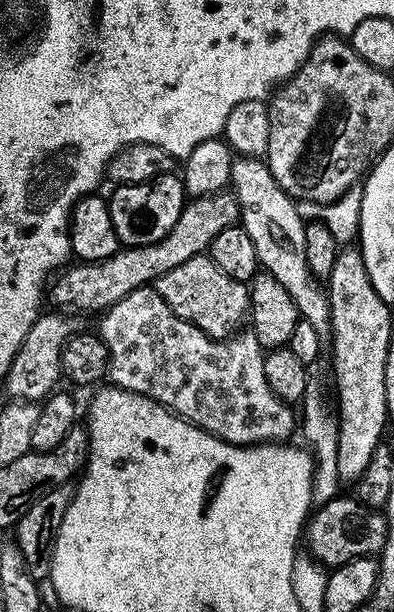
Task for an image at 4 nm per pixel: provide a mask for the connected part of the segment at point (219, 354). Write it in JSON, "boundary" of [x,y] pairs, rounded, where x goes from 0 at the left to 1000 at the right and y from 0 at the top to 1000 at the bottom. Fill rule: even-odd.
{"boundary":[[[360,467],[305,493],[292,493],[266,511],[246,534],[272,570],[272,618],[310,637],[378,647],[393,657],[487,690],[541,712],[594,729],[660,729],[668,722],[726,724],[739,708],[754,703],[754,676],[736,662],[708,655],[673,621],[673,574],[652,549],[635,542],[607,542],[581,552],[548,556],[510,536],[459,523],[429,497],[383,467]]]}

